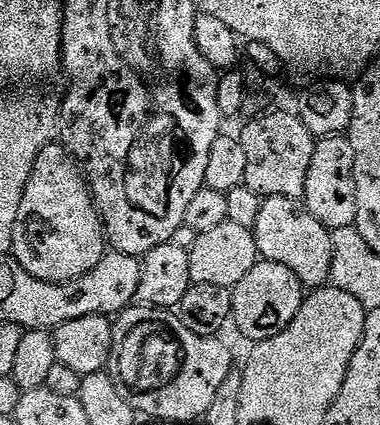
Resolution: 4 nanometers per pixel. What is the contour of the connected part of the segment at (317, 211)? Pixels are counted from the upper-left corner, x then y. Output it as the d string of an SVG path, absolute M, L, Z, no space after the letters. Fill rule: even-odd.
M344 135L324 137L311 158L311 170L307 170L303 207L324 228L352 228L357 223L354 158L355 150L351 150L351 142Z

